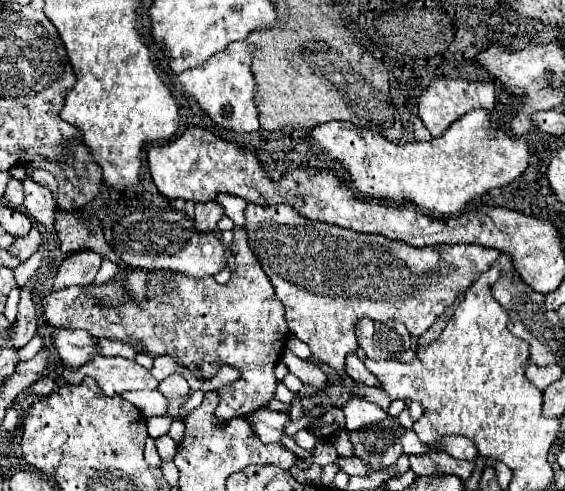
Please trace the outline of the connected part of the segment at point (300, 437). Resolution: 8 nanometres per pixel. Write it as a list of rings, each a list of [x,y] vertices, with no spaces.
[[[300,430],[300,432],[296,432],[292,440],[294,440],[300,448],[304,448],[304,450],[312,450],[312,448],[316,446],[316,436],[310,434],[308,430]]]

